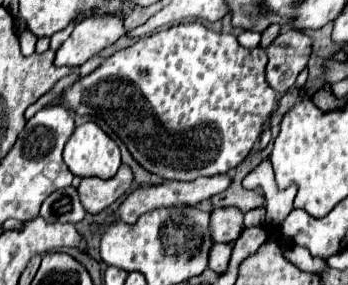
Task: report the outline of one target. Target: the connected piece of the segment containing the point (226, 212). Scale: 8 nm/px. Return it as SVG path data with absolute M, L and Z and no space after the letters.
M234 207L214 209L210 217L212 241L216 243L234 243L244 231L244 215L242 211L234 211Z

